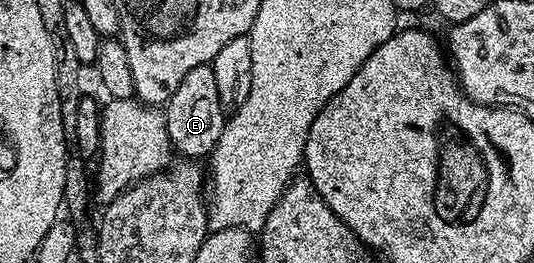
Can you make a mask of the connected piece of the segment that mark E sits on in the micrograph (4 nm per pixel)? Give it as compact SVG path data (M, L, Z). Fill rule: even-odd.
M213 64L192 67L192 71L180 79L180 87L176 87L166 102L164 112L164 131L170 137L173 152L186 159L209 158L224 131L228 116L220 99L220 90L216 88Z

